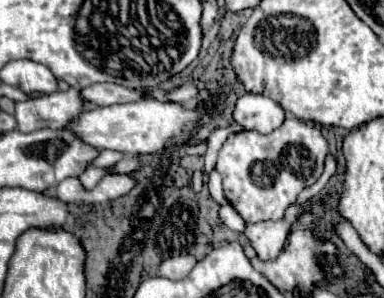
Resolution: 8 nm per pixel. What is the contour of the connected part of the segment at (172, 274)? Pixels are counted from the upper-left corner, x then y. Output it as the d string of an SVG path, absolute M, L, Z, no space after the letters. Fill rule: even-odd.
M193 255L171 257L171 259L161 263L157 275L159 277L167 277L167 279L183 279L189 273L189 269L193 269L195 263L197 263L197 259Z

